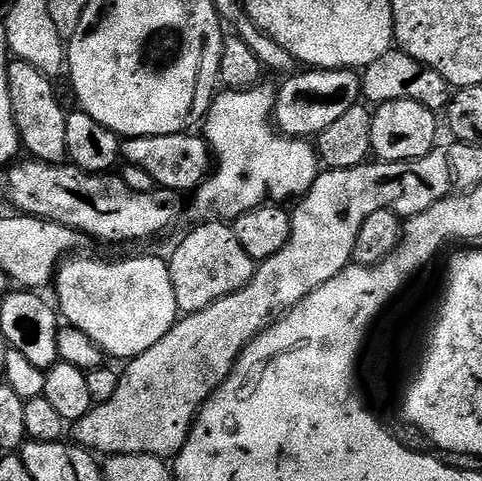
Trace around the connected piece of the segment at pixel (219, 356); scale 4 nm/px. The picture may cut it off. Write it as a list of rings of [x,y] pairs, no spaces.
[[[442,149],[433,150],[425,157],[414,159],[412,163],[368,161],[344,171],[324,170],[316,177],[315,184],[308,189],[306,195],[298,200],[299,208],[290,216],[287,244],[275,256],[258,264],[255,275],[242,291],[218,299],[203,311],[180,318],[175,328],[165,333],[165,337],[161,337],[161,341],[157,341],[153,349],[130,360],[126,364],[127,372],[122,372],[111,399],[92,406],[91,411],[74,428],[76,437],[80,439],[78,442],[88,443],[83,445],[88,448],[96,447],[97,450],[107,451],[106,453],[111,455],[178,455],[185,445],[200,407],[231,376],[231,370],[235,368],[247,344],[267,330],[272,323],[282,319],[305,296],[347,268],[355,253],[357,233],[361,233],[361,225],[365,225],[365,221],[373,217],[373,213],[394,208],[394,203],[399,203],[400,212],[420,215],[434,203],[448,198],[456,190],[455,182],[458,179],[458,165]]]

